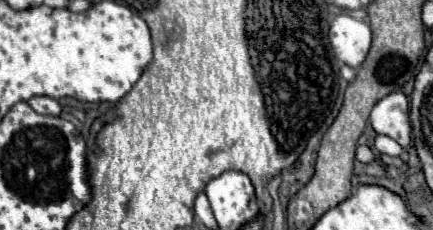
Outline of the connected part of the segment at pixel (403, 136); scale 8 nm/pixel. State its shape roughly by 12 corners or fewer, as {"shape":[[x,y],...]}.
{"shape":[[402,91],[380,99],[370,115],[378,135],[410,143],[408,99]]}

